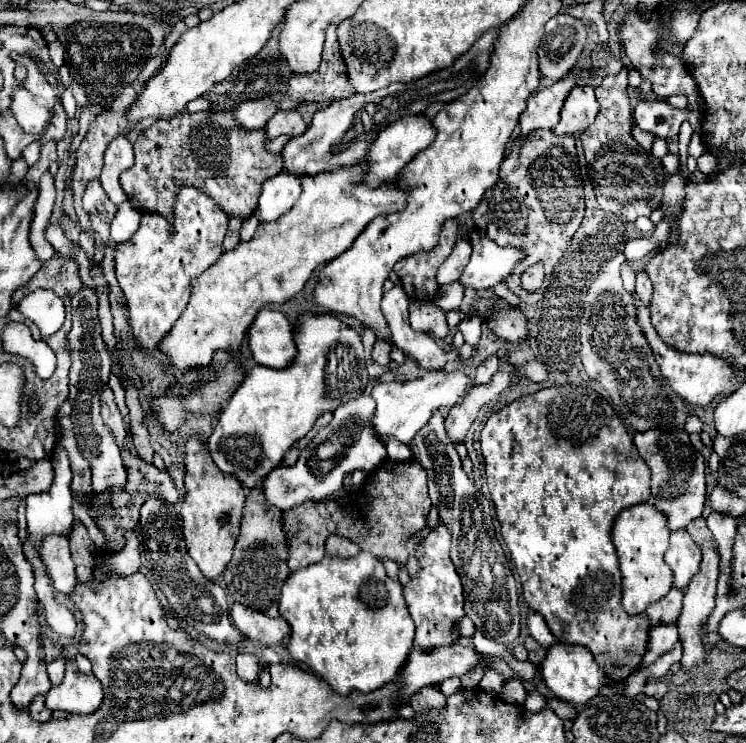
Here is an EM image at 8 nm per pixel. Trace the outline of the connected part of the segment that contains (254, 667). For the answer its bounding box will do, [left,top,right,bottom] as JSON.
[237,654,265,684]

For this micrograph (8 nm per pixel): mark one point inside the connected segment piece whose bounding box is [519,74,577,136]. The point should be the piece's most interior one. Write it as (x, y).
(542, 111)

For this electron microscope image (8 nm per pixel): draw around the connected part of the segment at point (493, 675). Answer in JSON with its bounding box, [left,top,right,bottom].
[479,668,503,694]

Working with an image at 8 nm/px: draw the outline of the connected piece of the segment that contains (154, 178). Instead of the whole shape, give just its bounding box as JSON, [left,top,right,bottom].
[121,110,283,220]

